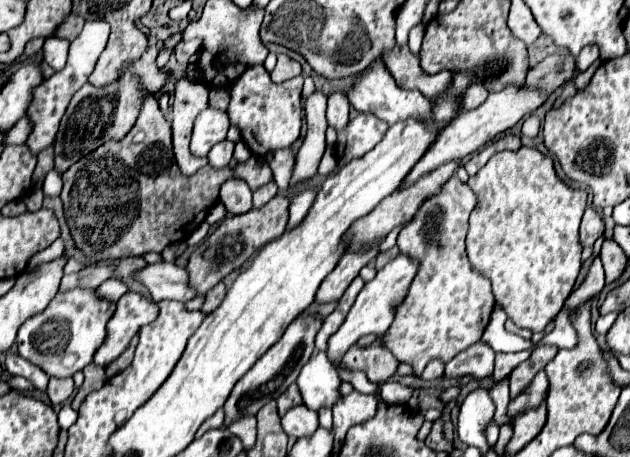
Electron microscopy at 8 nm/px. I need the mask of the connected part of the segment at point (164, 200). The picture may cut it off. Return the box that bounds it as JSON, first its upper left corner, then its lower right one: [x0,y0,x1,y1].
[60,94,272,262]

